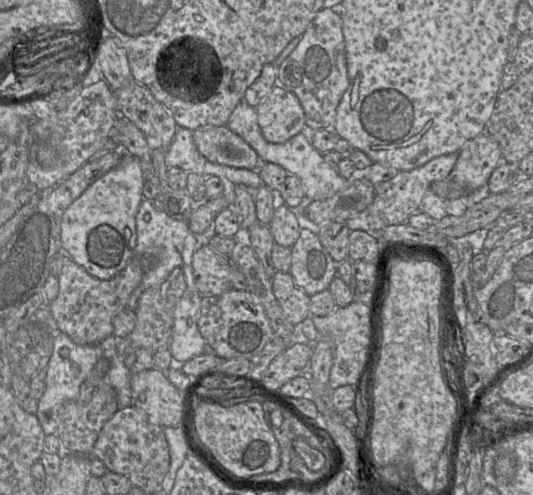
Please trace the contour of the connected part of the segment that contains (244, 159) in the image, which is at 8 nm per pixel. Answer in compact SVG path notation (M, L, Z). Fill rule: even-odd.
M225 125L225 126L205 126L205 127L198 128L195 131L193 131L193 140L194 140L194 143L195 143L196 147L197 147L197 149L198 149L198 151L207 160L209 160L212 163L226 165L226 166L234 167L234 168L250 169L250 170L257 170L262 163L267 163L267 162L261 162L261 160L260 160L259 156L257 155L256 151L243 138L241 138L238 134L233 132L227 125Z

